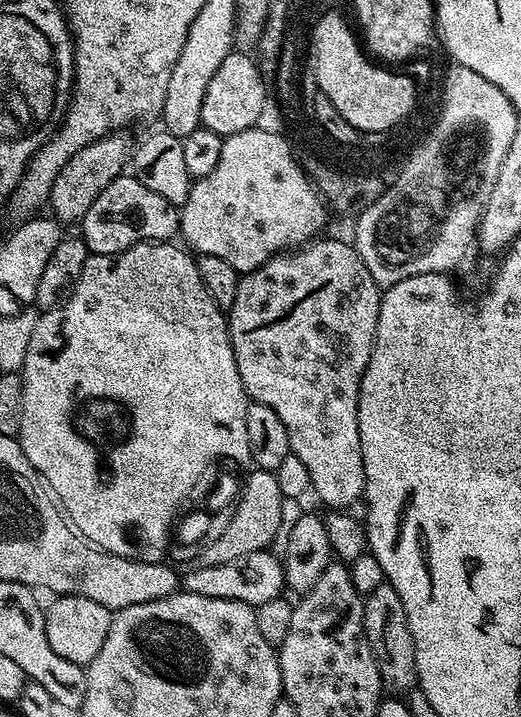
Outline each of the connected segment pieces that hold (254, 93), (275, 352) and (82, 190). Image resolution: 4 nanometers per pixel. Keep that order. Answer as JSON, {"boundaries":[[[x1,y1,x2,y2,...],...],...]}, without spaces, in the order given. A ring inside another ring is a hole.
{"boundaries":[[[234,50,226,54,222,66,210,78,210,87,206,89,206,99,202,101,201,125,206,130,214,130,219,136,233,136,247,128,255,128,261,123,264,103,270,100,270,92,264,89,264,76,260,68,247,56,244,50]],[[317,238,293,251,291,254,281,254,267,260,261,268,256,268,253,272,243,273,238,282,238,294,234,298,234,306,227,309,226,319,228,322,228,336,232,340,234,358,238,366,238,374,242,378,242,386,248,392,249,397,257,404,270,406,282,418,282,422,288,428,288,437,293,442,312,439,316,445,312,452,304,452,303,460,308,465,311,491,327,507,332,510,348,510,355,500,359,501,364,494,364,467,362,466,362,454,356,450,352,452,352,464,340,464,348,456,348,444,340,440,340,432,348,431,349,440,358,441,358,422,356,421,356,399,360,393,360,383,362,374,370,362,370,354,374,346,376,337,376,327,378,326,378,314,380,313,380,297,382,289,377,284,376,279,366,270,366,262,358,255,355,247,344,240,324,240]],[[120,130,110,132,101,140,90,142,90,146,82,146,82,150,78,150,78,154,74,154,74,158,62,166,46,201,47,207,52,207,51,215,61,225,67,226,75,220,76,223,83,221,86,210,94,206,94,198,98,198,98,194,102,194,102,190,106,190,106,186,110,186,110,182,114,182,118,176,125,175,132,159,134,140,124,135,128,134]]]}

